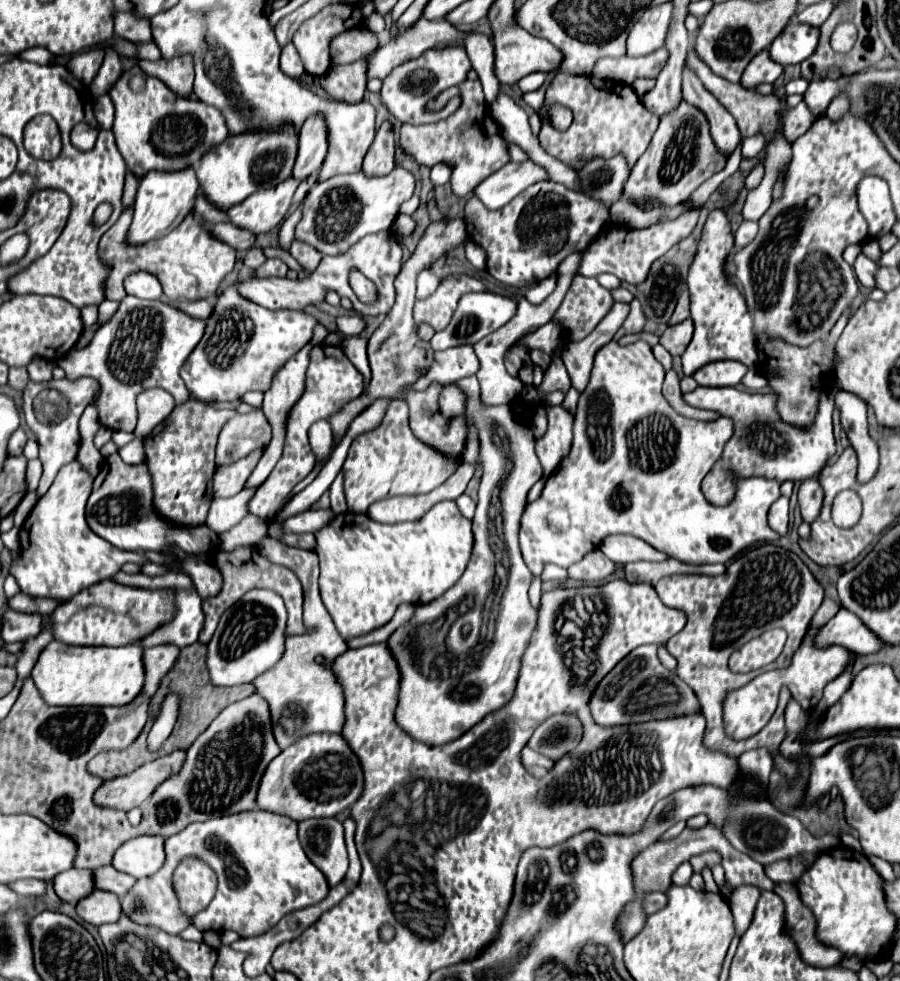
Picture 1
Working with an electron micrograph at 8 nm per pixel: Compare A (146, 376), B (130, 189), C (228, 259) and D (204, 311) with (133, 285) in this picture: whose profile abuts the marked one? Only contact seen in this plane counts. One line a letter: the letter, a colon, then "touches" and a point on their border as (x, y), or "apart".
A: touches (143, 298)
B: apart
C: touches (147, 271)
D: apart

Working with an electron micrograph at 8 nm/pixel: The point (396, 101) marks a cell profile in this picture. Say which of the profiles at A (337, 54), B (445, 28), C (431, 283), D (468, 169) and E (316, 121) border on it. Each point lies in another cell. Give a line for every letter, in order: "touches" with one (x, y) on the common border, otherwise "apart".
A: apart
B: touches (418, 57)
C: apart
D: touches (440, 119)
E: apart

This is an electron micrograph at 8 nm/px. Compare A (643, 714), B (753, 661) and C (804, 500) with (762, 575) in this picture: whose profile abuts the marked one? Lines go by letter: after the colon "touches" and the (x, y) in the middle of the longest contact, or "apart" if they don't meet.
A: touches (690, 687)
B: touches (749, 640)
C: apart

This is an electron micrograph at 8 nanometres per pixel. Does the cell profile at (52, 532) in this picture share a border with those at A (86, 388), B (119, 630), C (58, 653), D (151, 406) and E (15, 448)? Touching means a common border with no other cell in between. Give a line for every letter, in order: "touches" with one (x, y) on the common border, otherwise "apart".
A: touches (56, 475)
B: touches (84, 589)
C: apart
D: apart
E: apart

